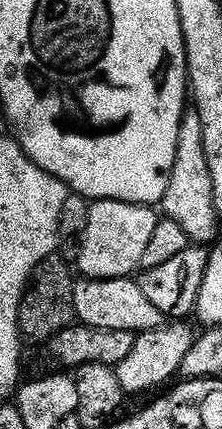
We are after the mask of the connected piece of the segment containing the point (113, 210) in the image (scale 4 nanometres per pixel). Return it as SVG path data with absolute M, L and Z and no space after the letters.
M112 199L92 202L89 221L79 245L78 274L87 279L126 279L134 276L143 267L145 248L153 237L157 222L157 215L151 211L154 210L142 203L122 203Z

